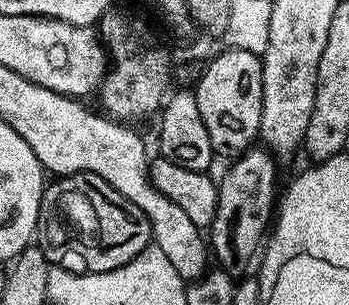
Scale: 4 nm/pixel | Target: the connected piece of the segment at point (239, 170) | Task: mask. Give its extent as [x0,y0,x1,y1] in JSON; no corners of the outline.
[210,148,278,276]

